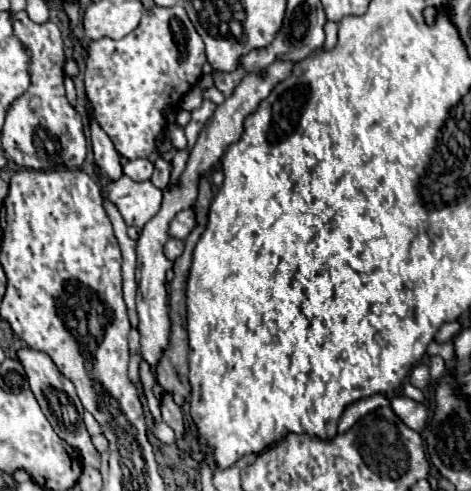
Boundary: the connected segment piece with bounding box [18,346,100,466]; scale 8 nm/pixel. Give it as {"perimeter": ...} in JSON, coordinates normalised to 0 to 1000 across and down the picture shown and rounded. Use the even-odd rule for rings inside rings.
{"perimeter":[[[55,705],[55,709],[42,709],[42,713],[38,713],[38,733],[47,737],[47,745],[51,745],[51,754],[55,754],[55,766],[59,766],[59,778],[64,778],[64,794],[72,798],[72,807],[76,807],[76,815],[81,815],[93,847],[106,855],[115,880],[119,880],[132,896],[140,896],[149,908],[157,908],[157,912],[161,912],[161,904],[166,904],[166,896],[170,896],[174,908],[170,908],[166,921],[174,925],[174,941],[178,941],[178,945],[208,949],[208,945],[212,945],[212,929],[204,925],[200,912],[191,912],[191,888],[187,888],[183,868],[178,868],[178,859],[174,859],[174,839],[178,839],[178,831],[174,831],[166,807],[161,807],[157,782],[153,782],[140,766],[132,766],[132,762],[123,758],[119,741],[106,733],[106,725],[102,725],[98,717],[85,717],[85,713],[72,713],[72,709],[59,709],[59,705]]]}

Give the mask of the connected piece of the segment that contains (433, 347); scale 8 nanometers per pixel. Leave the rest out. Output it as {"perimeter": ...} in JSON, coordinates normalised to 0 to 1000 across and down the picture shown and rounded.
{"perimeter":[[[919,692],[907,709],[907,719],[909,723],[913,723],[913,727],[932,723],[945,735],[962,733],[966,727],[964,705],[960,697],[932,701],[924,692]]]}

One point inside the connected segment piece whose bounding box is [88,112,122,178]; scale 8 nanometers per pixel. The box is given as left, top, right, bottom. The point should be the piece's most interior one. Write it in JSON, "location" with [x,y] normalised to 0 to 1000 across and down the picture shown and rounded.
{"location":[223,314]}

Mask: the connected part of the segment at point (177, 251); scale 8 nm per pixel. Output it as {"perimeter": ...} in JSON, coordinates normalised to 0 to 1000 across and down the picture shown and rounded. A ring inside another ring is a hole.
{"perimeter":[[[361,485],[361,489],[352,493],[352,501],[348,501],[348,517],[352,517],[352,525],[365,530],[365,534],[386,517],[386,509],[391,509],[391,493],[386,493],[386,489],[374,489],[374,485]]]}

